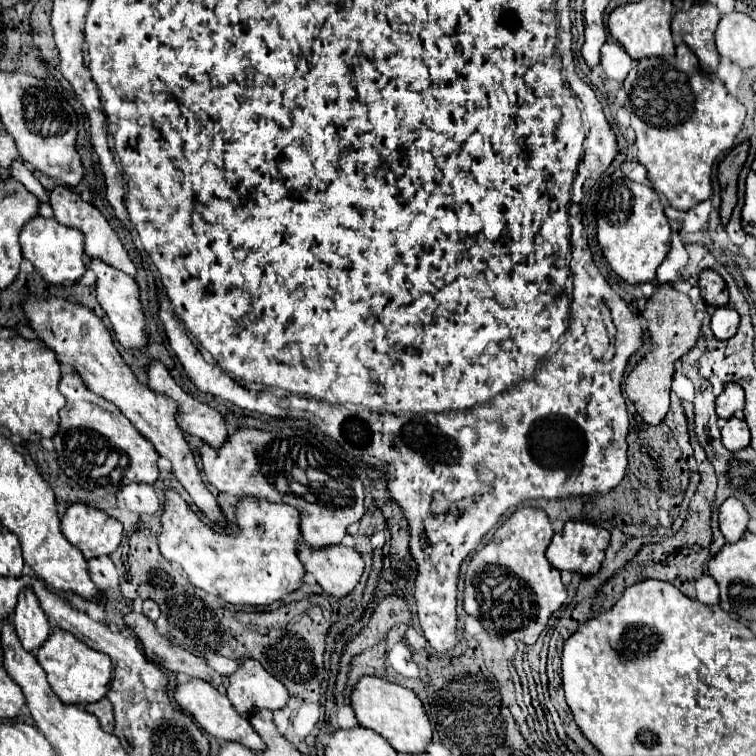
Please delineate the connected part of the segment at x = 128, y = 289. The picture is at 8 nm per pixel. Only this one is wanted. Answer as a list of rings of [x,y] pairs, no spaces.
[[[92,258],[88,268],[96,274],[96,300],[102,306],[102,310],[106,312],[114,336],[122,346],[130,346],[130,348],[140,348],[146,344],[146,332],[144,332],[144,314],[142,314],[142,306],[138,300],[138,286],[134,282],[132,276],[104,264],[102,260]]]

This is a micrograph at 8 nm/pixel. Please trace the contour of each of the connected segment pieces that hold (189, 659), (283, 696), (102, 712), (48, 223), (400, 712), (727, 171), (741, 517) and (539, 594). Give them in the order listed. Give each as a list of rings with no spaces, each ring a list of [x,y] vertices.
[[[130,612],[124,616],[124,624],[136,632],[136,636],[142,642],[144,654],[162,666],[166,666],[172,672],[184,672],[192,678],[202,678],[210,682],[212,686],[222,684],[222,676],[216,674],[212,668],[208,668],[204,658],[194,656],[192,652],[172,646],[166,636],[158,634],[154,622],[150,622],[142,612]]]
[[[242,658],[238,670],[228,676],[226,694],[240,714],[250,714],[260,708],[278,710],[288,702],[286,686],[252,658]]]
[[[102,698],[98,702],[86,704],[86,710],[100,720],[100,726],[102,726],[104,732],[110,734],[114,730],[114,708],[112,708],[112,704],[110,704],[108,698]]]
[[[34,216],[32,220],[28,220],[28,224],[20,232],[20,246],[22,256],[30,260],[34,268],[40,272],[40,276],[50,284],[62,284],[64,280],[76,282],[86,272],[86,266],[82,262],[84,256],[82,232],[78,232],[78,228],[64,226],[54,218]]]
[[[362,676],[350,694],[350,706],[354,708],[358,722],[386,738],[396,752],[424,752],[424,746],[432,736],[432,726],[418,696],[412,690],[384,678]]]
[[[742,142],[742,144],[734,146],[730,150],[730,154],[718,164],[716,178],[718,178],[718,184],[720,184],[720,198],[722,198],[722,204],[720,204],[720,222],[722,222],[722,226],[728,224],[730,214],[736,206],[736,200],[738,200],[736,198],[738,174],[740,174],[742,164],[746,162],[746,154],[748,154],[748,142]]]
[[[726,498],[718,510],[718,518],[720,518],[720,530],[726,542],[738,542],[746,532],[748,512],[740,500]]]
[[[524,506],[508,516],[490,544],[474,554],[464,572],[464,610],[478,618],[490,634],[534,644],[554,610],[566,600],[560,572],[550,566],[544,552],[554,536],[548,514],[542,508]]]

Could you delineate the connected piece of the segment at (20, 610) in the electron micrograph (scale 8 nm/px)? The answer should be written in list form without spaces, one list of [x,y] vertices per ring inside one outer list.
[[[22,588],[22,592],[18,594],[18,604],[14,610],[14,628],[24,650],[30,652],[34,652],[50,634],[48,618],[32,588]]]

